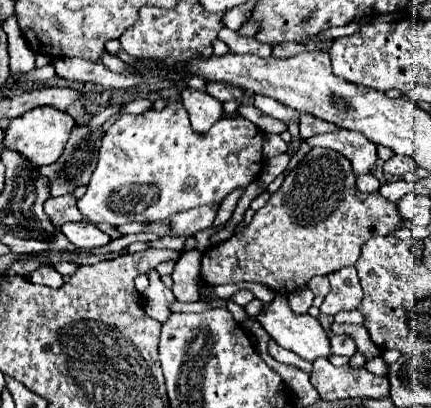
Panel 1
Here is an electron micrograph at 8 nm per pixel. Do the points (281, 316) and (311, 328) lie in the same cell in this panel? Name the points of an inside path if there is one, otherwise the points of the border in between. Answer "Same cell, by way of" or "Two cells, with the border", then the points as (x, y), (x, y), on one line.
Same cell, by way of (295, 325)

